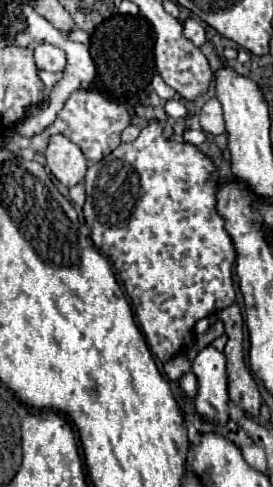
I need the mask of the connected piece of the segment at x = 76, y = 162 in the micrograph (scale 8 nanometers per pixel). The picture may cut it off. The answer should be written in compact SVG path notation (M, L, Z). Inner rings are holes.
M62 134L50 136L44 156L46 156L46 164L48 164L50 172L64 186L72 186L72 184L78 184L84 180L86 158L84 158L82 150L74 142L70 142L66 136L62 136Z

